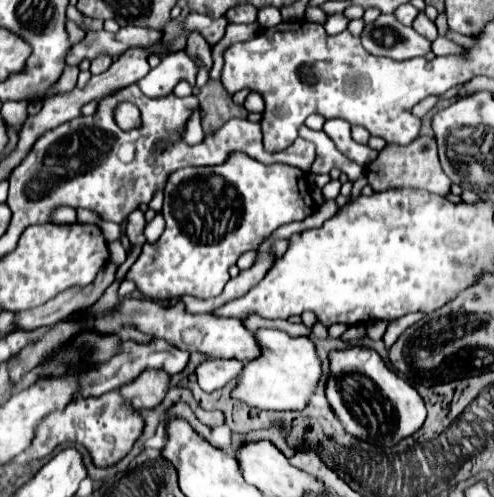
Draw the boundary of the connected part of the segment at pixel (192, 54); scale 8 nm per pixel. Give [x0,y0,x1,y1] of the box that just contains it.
[187,32,213,68]

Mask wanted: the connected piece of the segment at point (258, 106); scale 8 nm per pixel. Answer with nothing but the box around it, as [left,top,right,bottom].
[245,92,265,112]

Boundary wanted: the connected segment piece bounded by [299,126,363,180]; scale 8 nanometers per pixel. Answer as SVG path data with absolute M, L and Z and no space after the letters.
M299 128L299 136L305 140L311 140L317 146L317 158L311 166L313 174L327 174L331 168L339 168L341 172L345 172L349 176L349 180L357 180L363 176L363 166L355 164L353 160L349 160L347 156L343 156L343 152L339 152L339 148L335 148L335 142L323 132L315 132L311 128Z

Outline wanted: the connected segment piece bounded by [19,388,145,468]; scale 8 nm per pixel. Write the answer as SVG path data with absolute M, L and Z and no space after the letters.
M115 388L103 396L77 396L63 410L49 412L35 426L35 436L31 446L19 456L21 464L29 464L33 460L41 460L49 456L57 446L63 444L81 444L95 466L107 468L119 462L137 442L145 426L141 406L137 398L123 398L121 388Z

